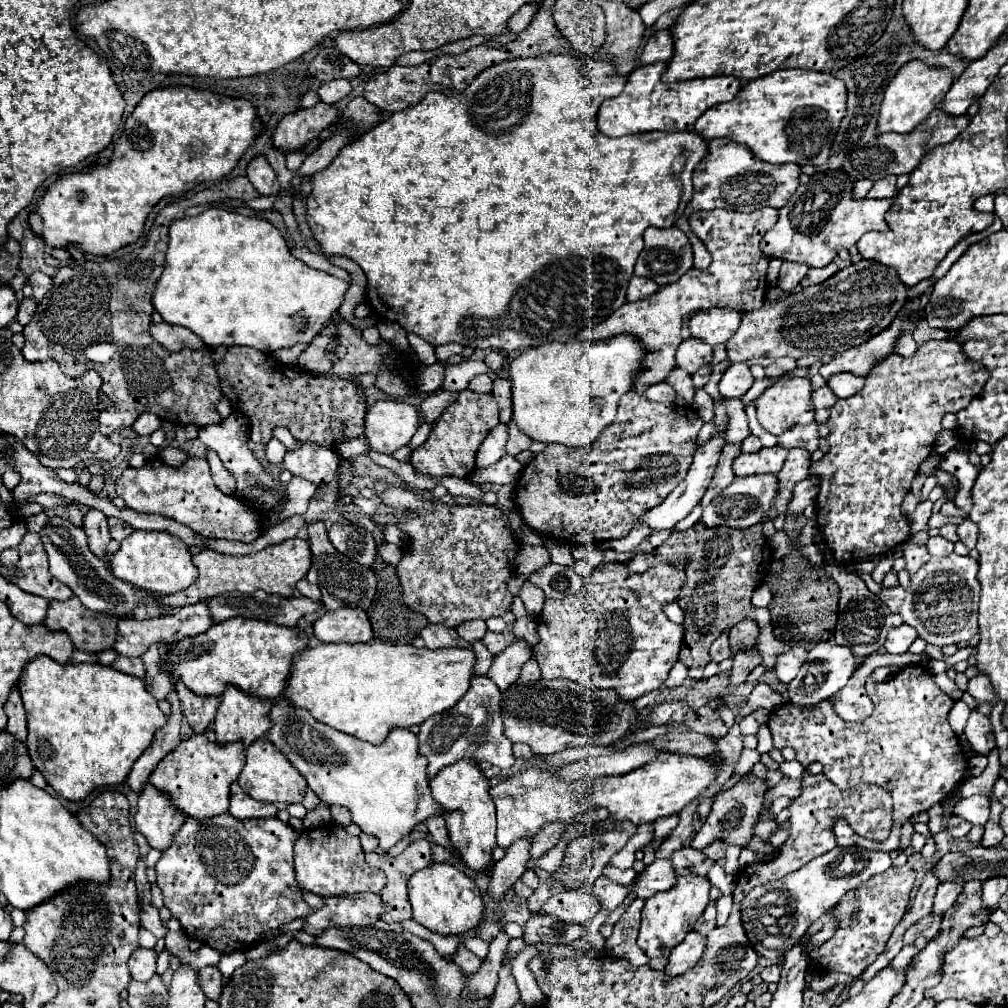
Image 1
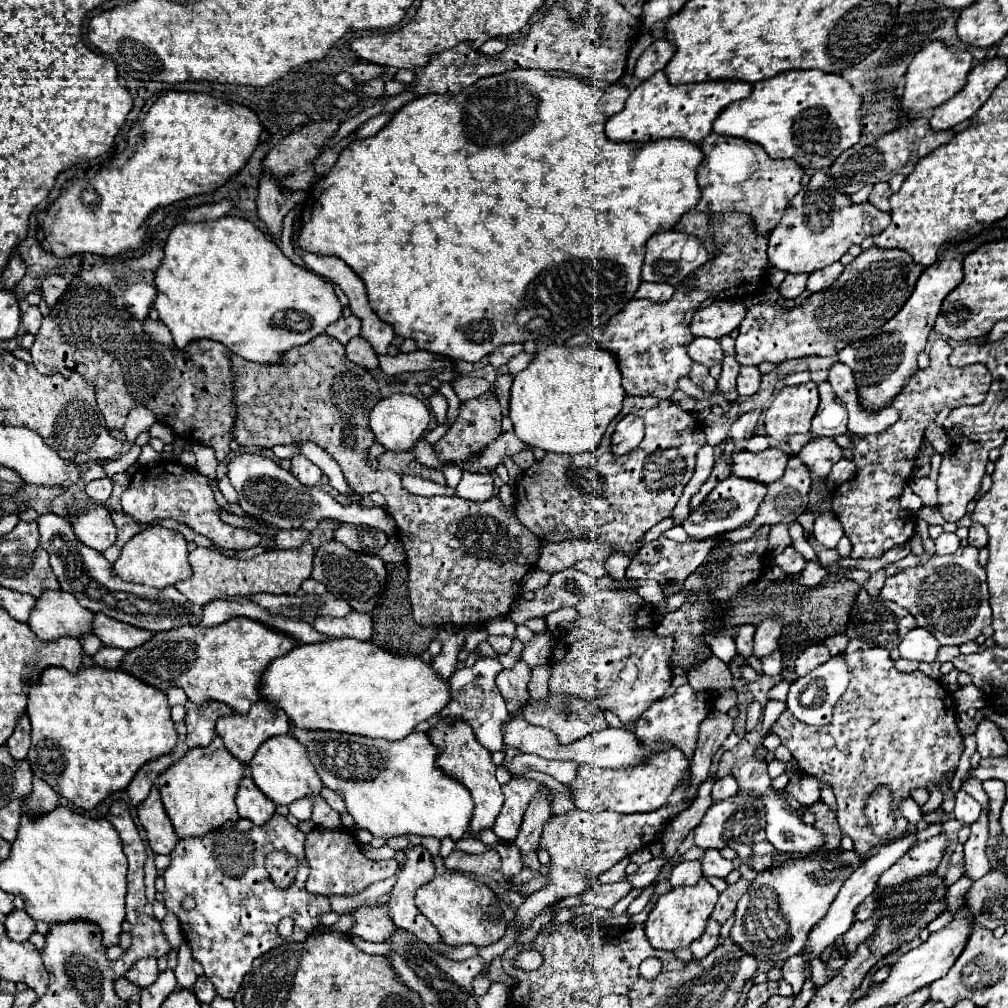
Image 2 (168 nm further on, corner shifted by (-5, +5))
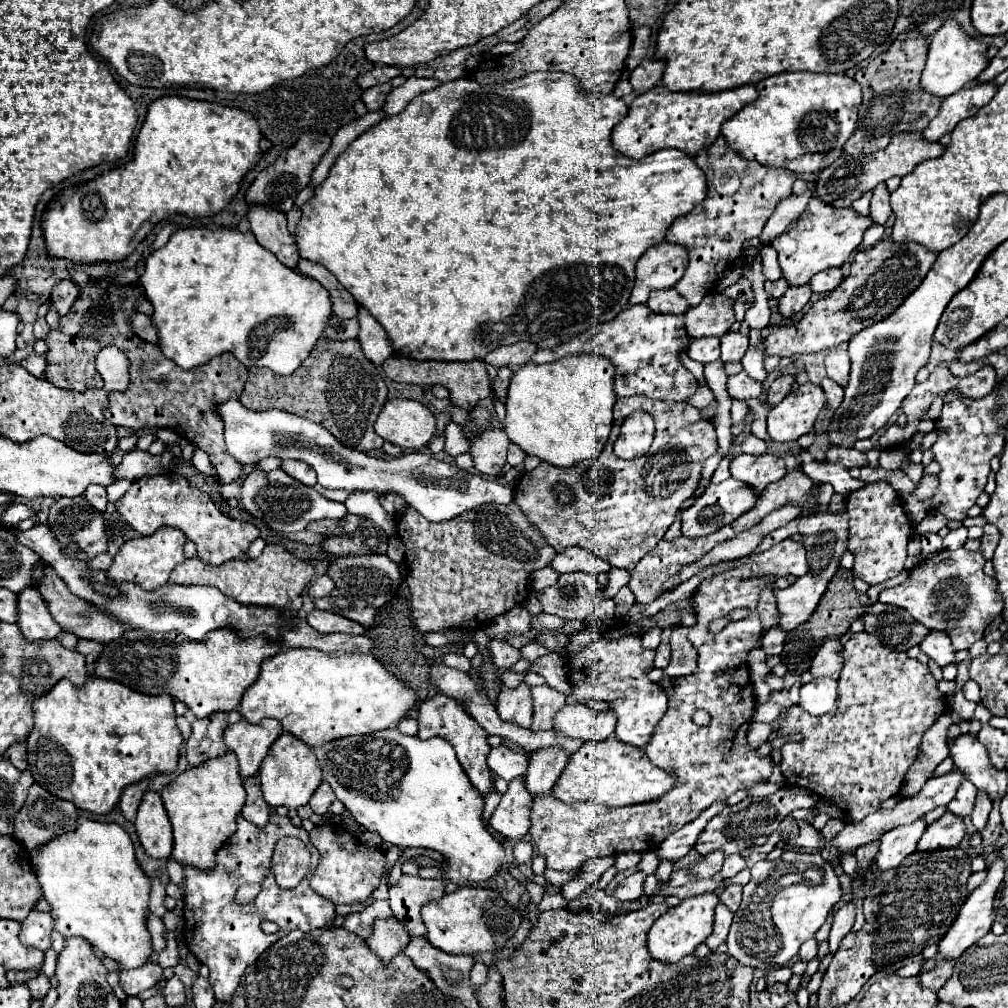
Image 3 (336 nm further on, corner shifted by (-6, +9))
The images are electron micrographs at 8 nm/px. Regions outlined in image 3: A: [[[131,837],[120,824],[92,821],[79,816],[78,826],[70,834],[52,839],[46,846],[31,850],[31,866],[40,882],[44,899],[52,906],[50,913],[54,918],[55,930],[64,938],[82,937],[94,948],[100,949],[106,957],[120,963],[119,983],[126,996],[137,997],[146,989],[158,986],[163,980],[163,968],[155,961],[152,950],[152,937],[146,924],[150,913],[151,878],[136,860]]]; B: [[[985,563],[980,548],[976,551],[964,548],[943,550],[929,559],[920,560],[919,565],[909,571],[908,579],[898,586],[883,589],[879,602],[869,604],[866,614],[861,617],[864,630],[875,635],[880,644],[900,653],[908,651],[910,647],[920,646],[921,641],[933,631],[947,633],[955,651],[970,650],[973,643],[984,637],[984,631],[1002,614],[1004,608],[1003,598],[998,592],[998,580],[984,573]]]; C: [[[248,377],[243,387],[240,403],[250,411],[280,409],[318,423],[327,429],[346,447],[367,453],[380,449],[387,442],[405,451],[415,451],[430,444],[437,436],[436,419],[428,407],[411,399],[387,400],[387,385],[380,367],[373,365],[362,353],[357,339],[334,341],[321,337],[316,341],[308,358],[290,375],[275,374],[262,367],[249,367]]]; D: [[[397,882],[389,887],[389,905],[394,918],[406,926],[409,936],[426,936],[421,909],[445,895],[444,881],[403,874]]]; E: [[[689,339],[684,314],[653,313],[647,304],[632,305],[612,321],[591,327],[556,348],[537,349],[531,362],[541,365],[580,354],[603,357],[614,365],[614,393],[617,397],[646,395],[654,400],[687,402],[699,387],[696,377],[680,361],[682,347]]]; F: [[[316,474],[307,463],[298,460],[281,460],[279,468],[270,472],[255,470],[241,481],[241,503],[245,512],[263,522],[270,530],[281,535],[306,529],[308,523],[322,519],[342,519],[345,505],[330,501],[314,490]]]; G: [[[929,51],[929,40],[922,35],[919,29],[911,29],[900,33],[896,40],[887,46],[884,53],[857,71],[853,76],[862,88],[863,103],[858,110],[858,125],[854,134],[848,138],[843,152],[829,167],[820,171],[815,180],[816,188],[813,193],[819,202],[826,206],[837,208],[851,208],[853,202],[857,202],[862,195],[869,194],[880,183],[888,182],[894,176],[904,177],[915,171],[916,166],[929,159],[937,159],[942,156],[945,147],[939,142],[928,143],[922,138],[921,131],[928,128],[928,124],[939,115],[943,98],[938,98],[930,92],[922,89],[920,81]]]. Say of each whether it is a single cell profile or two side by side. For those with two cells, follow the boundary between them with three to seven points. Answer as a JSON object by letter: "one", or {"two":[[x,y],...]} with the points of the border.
{"A":{"two":[[148,962],[139,967],[122,969]]},"B":{"two":[[879,602],[900,606],[931,631]]},"C":{"two":[[387,400],[381,407],[373,425],[374,431],[384,442]]},"D":"one","E":"one","F":{"two":[[278,468],[281,468],[303,485],[312,487]]},"G":{"two":[[920,132],[904,131],[897,133],[886,146],[871,154],[855,156],[842,153]]}}

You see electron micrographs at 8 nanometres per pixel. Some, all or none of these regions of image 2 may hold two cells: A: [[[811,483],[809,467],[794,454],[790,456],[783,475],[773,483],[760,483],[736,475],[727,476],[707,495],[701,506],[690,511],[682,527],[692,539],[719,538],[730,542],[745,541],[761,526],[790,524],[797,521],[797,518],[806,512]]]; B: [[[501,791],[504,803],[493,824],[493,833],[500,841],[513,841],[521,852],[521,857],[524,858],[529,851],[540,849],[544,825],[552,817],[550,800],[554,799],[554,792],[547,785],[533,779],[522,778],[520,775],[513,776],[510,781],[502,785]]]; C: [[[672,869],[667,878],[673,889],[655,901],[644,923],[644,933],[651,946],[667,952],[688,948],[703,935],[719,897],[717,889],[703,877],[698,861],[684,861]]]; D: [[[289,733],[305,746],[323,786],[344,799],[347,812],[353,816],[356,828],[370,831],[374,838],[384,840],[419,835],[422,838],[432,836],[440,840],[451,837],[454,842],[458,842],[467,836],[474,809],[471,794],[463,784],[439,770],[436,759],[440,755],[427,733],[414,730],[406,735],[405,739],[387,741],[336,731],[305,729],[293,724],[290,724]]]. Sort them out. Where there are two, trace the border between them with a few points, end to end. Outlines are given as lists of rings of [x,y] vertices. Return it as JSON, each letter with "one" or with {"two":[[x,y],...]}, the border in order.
{"A":{"two":[[767,484],[764,499],[760,503],[752,521],[735,530],[722,533],[719,537]]},"B":{"two":[[549,800],[538,794],[528,804],[514,841]]},"C":{"two":[[702,877],[693,884],[673,887]]},"D":"one"}

